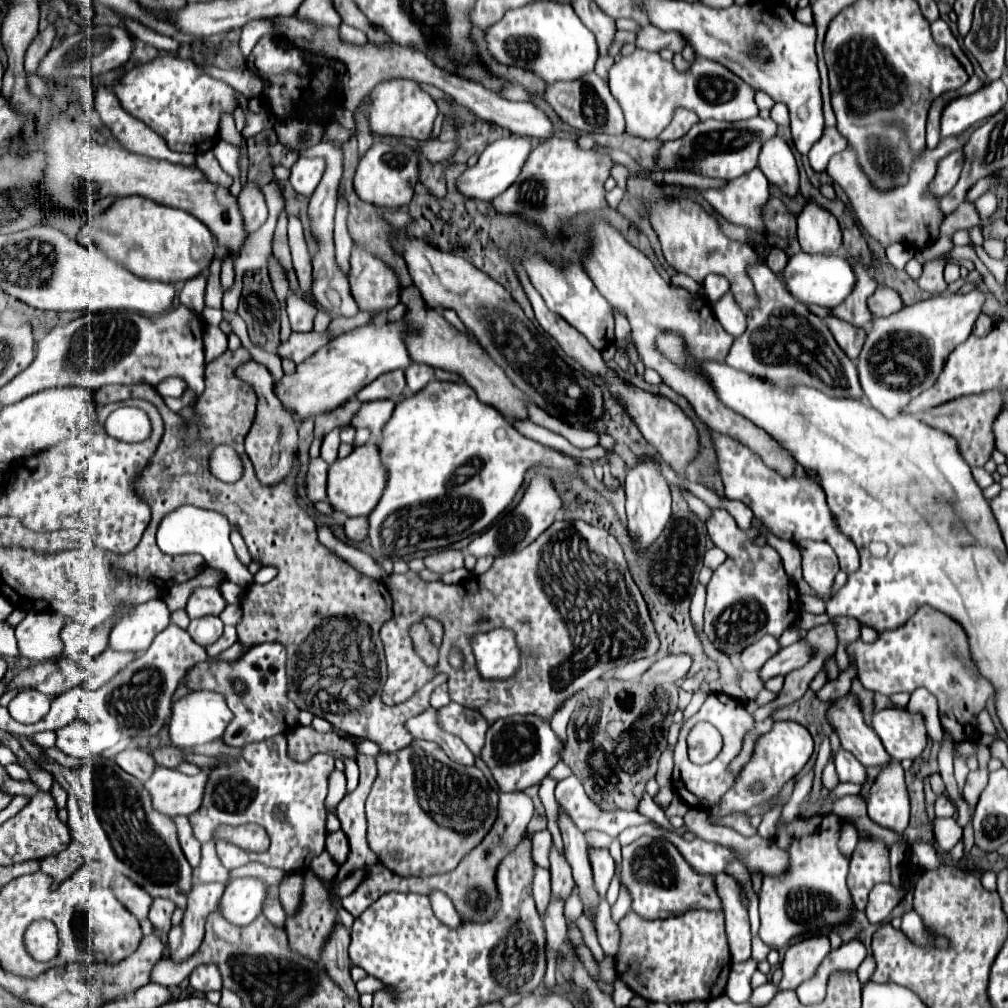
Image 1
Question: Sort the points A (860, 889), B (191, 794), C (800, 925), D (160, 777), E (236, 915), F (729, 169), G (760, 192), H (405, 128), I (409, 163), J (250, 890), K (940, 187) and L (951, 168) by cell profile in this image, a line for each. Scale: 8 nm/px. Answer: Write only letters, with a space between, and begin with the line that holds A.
A
B D
C
E J
F
G
H
I
K L

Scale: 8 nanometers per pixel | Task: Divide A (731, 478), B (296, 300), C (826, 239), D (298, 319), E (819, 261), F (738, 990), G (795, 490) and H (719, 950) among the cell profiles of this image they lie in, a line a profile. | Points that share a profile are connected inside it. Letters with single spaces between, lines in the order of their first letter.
A G
B D
C
E
F
H

